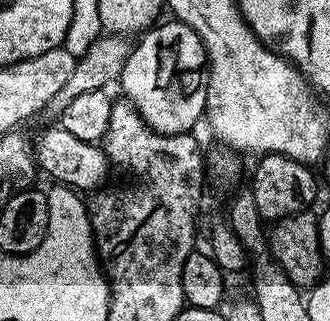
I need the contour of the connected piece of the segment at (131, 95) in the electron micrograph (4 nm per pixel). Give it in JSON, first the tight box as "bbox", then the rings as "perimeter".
{"bbox":[118,19,208,135],"perimeter":[[[168,19],[168,22],[157,24],[147,30],[139,38],[137,45],[131,46],[128,58],[118,78],[118,85],[124,88],[123,96],[142,115],[142,119],[155,133],[162,135],[178,135],[179,133],[192,133],[195,125],[201,124],[206,107],[206,91],[208,90],[208,56],[202,47],[202,39],[186,27],[186,23],[175,19]]]}

